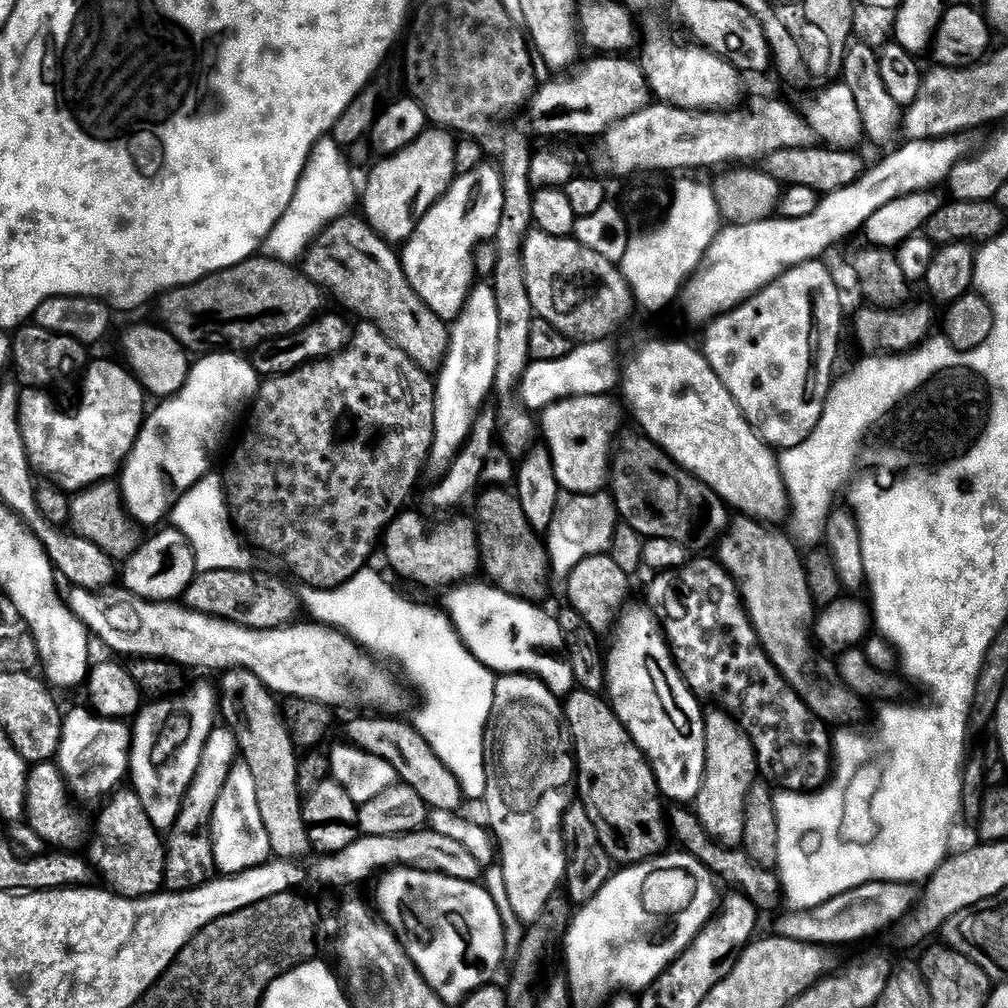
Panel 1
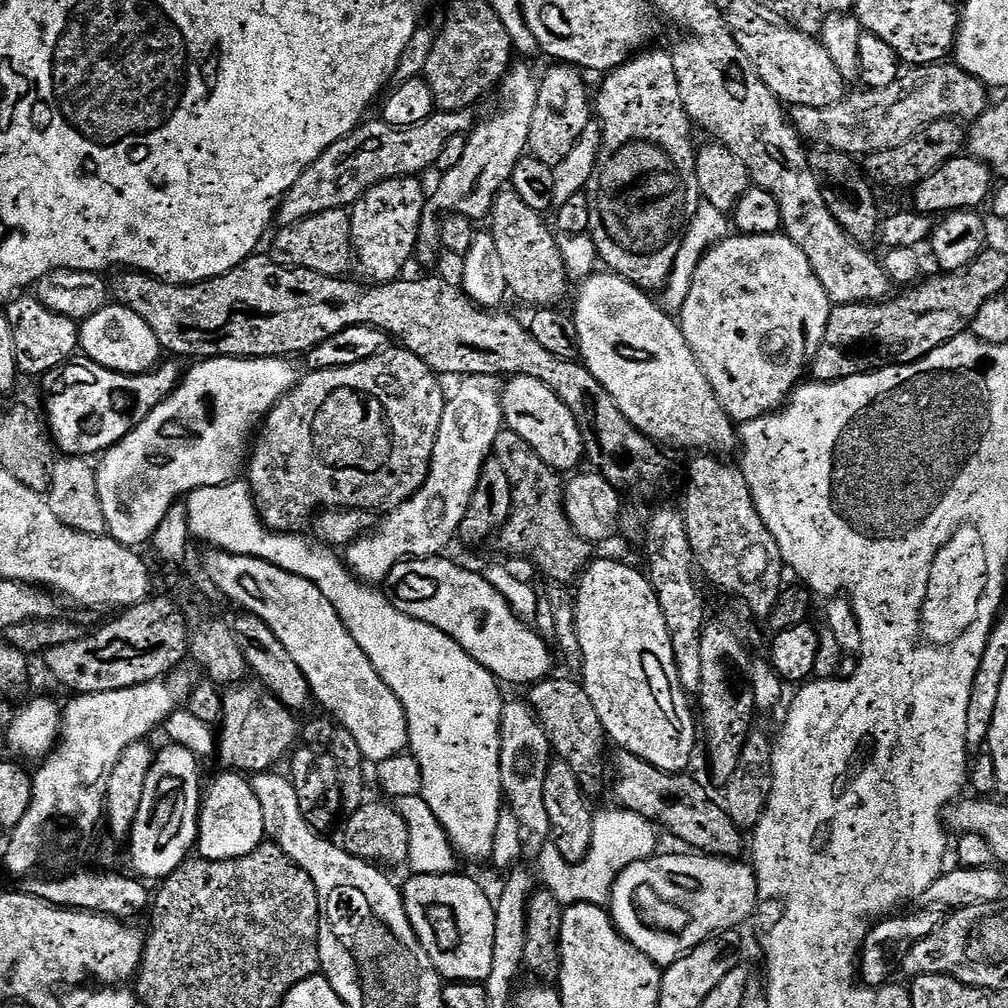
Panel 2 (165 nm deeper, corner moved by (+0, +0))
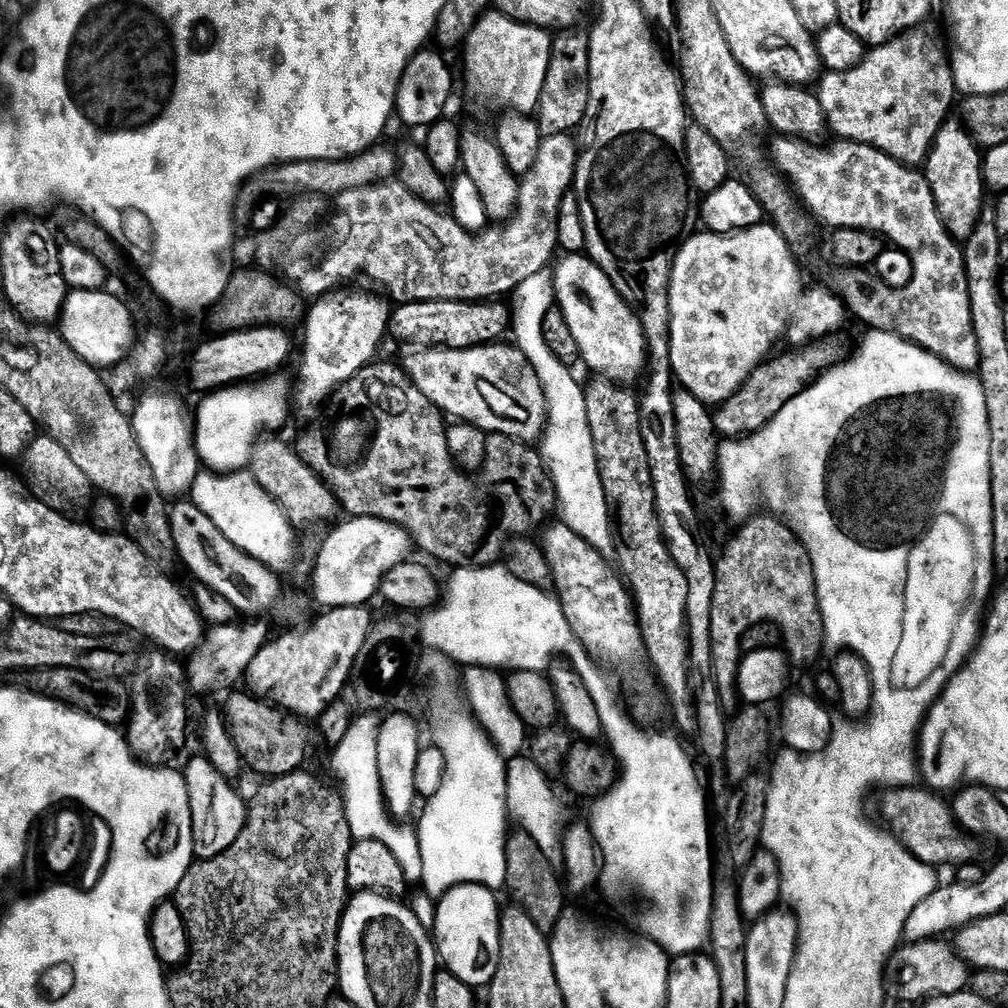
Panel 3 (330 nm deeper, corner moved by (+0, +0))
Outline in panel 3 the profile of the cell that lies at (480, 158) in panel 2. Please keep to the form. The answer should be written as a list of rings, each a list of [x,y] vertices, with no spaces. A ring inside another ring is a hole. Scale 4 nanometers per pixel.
[[[492,10],[481,16],[480,21],[470,30],[468,39],[465,40],[462,45],[462,51],[464,51],[464,72],[468,75],[469,94],[472,95],[478,103],[485,104],[488,108],[504,108],[500,110],[511,110],[513,112],[522,112],[525,114],[535,113],[536,107],[540,105],[540,99],[542,98],[542,86],[546,82],[546,70],[550,66],[550,50],[552,49],[553,39],[554,36],[551,31],[535,28],[533,24],[518,22],[514,18],[504,15],[504,13],[499,10]]]

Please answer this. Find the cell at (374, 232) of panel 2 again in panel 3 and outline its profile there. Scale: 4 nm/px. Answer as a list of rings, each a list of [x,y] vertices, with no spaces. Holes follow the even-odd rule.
[[[325,292],[307,309],[304,328],[304,361],[300,364],[300,385],[294,388],[294,404],[297,408],[312,409],[317,403],[323,403],[340,385],[346,383],[354,374],[377,359],[376,350],[390,332],[390,304],[383,295],[371,296],[368,292]]]

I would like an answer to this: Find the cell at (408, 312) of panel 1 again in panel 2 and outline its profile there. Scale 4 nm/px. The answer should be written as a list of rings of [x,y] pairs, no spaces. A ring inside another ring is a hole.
[[[331,208],[330,210],[320,211],[316,215],[308,216],[300,220],[292,227],[280,228],[277,231],[270,255],[279,265],[287,268],[312,269],[316,273],[326,274],[327,276],[345,275],[348,266],[354,262],[354,249],[352,246],[352,217],[347,209]]]

